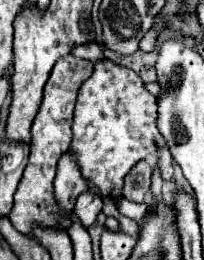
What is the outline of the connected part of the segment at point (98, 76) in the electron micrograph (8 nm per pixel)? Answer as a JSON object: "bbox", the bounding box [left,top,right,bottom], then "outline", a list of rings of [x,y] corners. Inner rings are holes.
{"bbox":[70,60,164,200],"outline":[[[110,60],[96,62],[92,78],[78,90],[70,154],[76,160],[82,178],[94,182],[108,200],[122,198],[124,176],[130,168],[164,148],[156,126],[156,98],[144,88],[140,76]]]}

